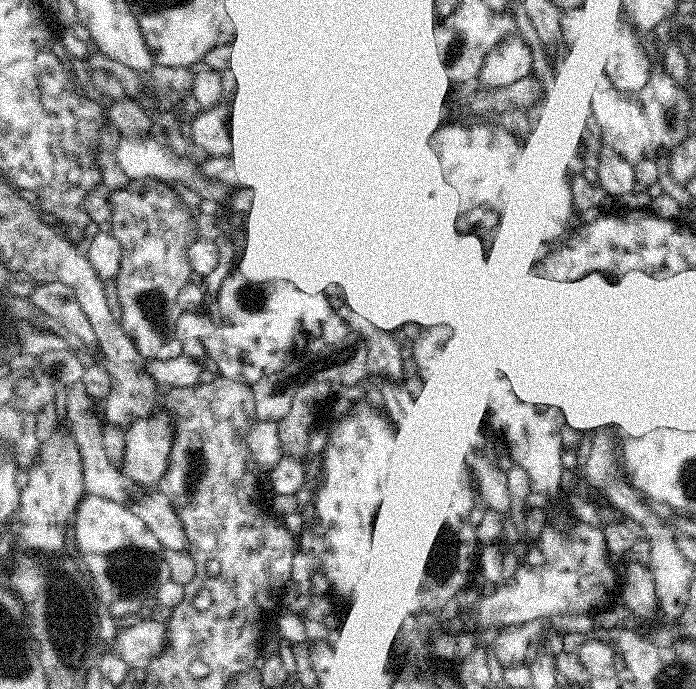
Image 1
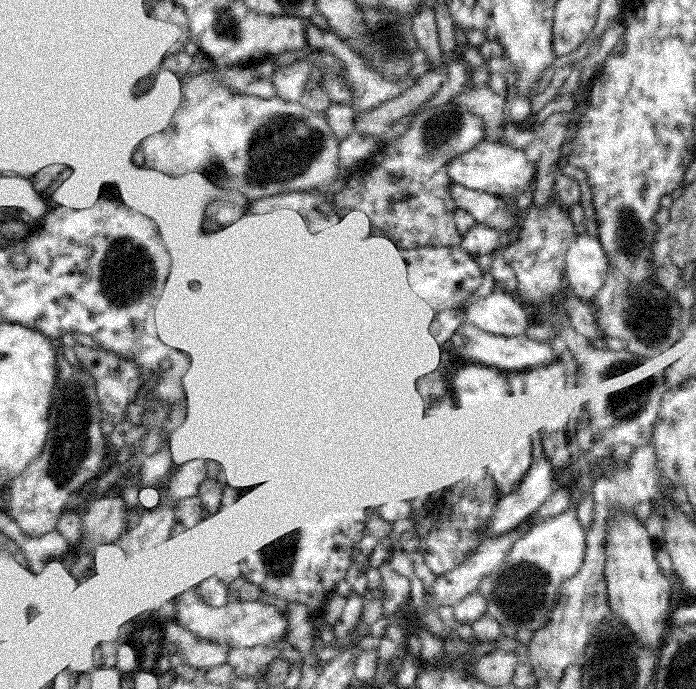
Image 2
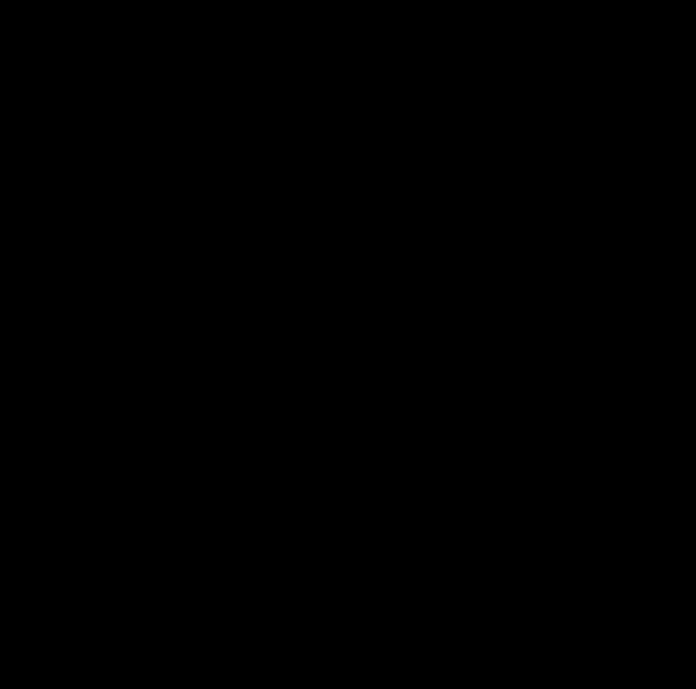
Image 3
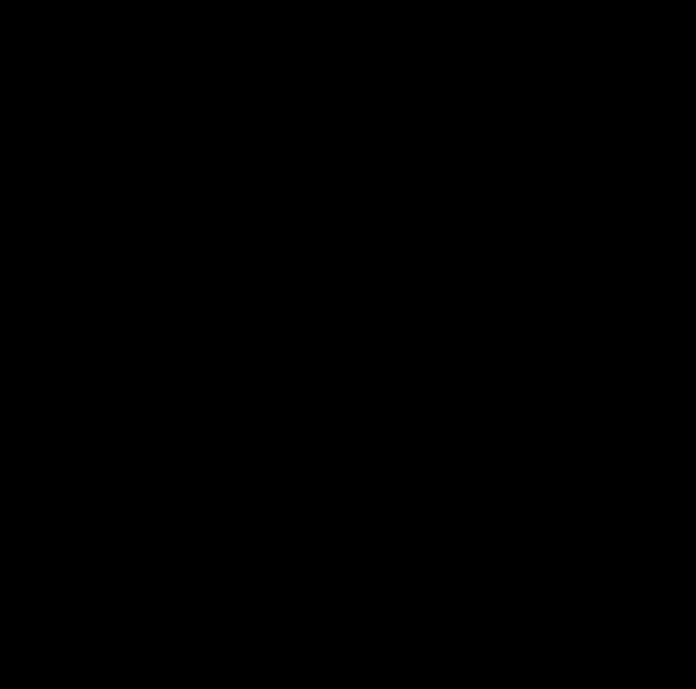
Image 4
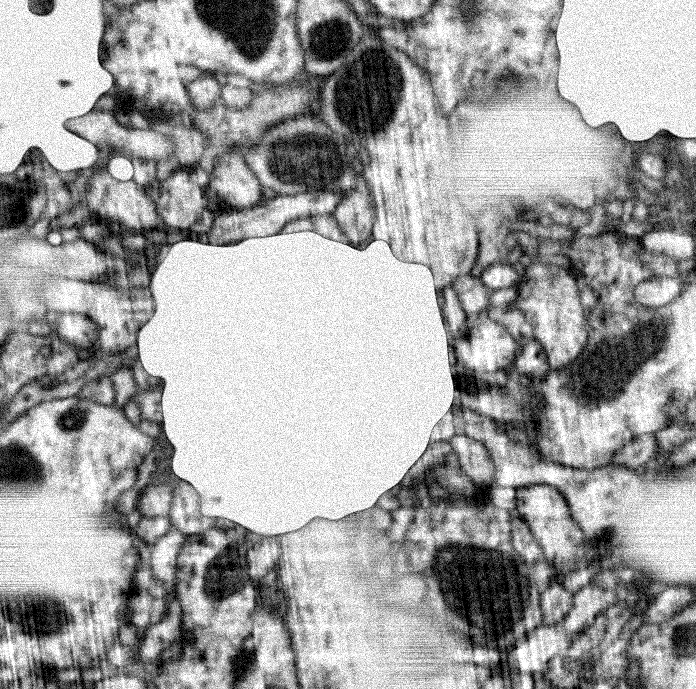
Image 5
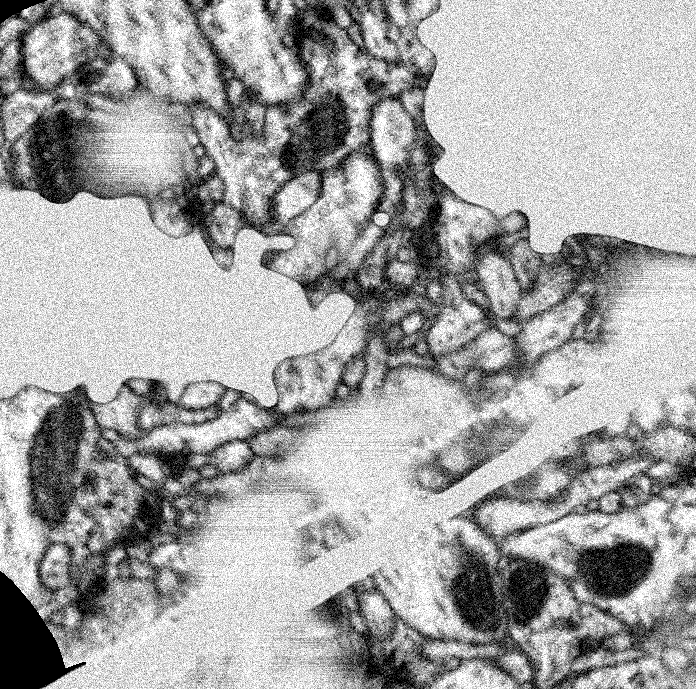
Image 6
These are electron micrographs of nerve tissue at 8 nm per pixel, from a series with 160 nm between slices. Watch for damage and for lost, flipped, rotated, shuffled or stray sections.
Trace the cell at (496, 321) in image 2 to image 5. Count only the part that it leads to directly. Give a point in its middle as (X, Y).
(482, 344)

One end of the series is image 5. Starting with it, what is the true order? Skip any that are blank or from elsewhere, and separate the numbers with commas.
5, 6, 1, 2

